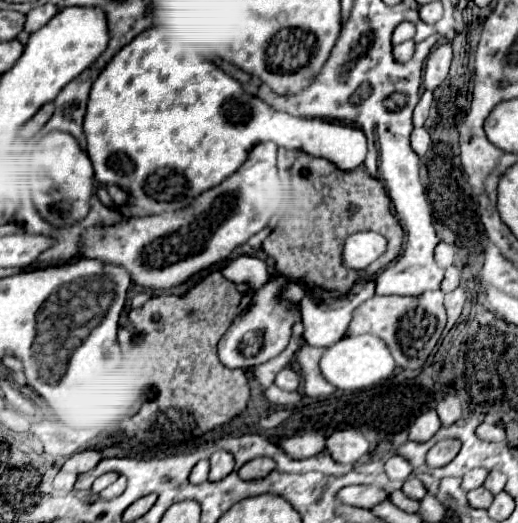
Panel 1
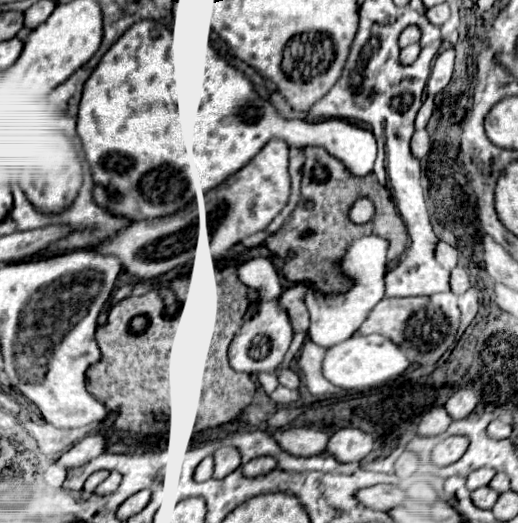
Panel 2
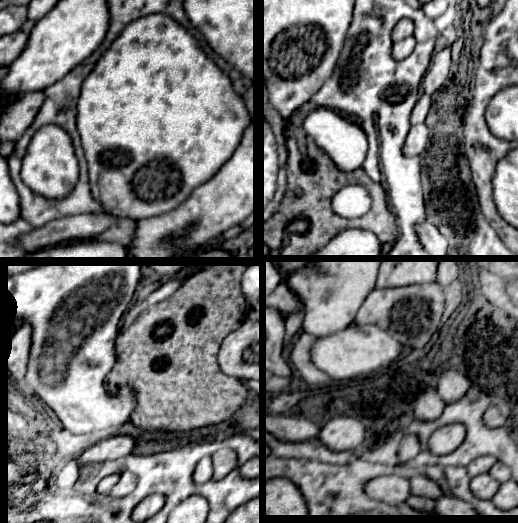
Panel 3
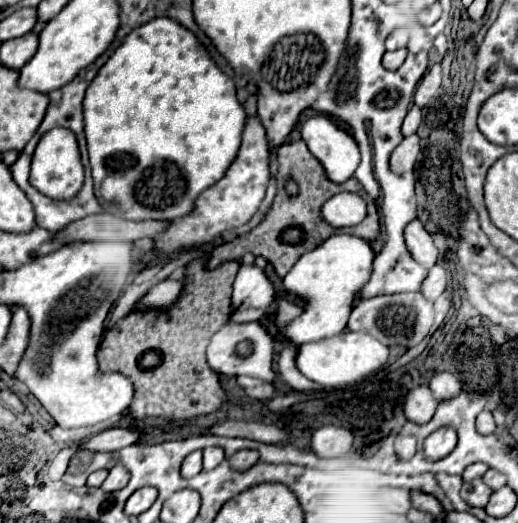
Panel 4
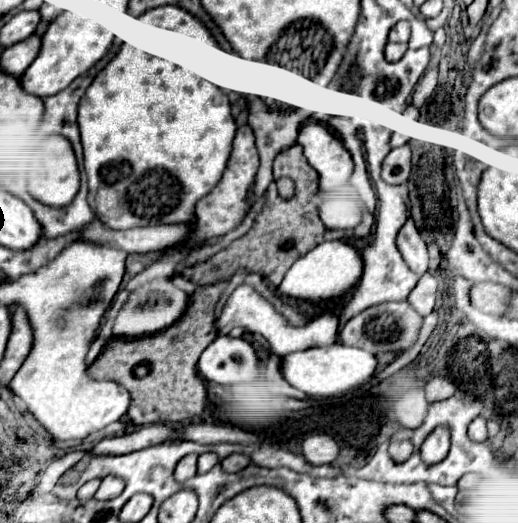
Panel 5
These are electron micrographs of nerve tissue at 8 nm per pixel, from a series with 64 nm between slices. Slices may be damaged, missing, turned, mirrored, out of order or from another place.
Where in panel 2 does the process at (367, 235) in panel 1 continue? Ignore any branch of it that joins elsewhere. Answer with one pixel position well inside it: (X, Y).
(333, 319)

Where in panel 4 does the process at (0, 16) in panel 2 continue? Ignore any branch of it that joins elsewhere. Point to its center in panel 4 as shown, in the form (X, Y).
(20, 24)

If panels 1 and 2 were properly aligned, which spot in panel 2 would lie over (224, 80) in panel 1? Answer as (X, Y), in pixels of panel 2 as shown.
(239, 81)

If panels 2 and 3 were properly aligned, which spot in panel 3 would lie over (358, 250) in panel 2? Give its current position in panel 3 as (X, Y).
(351, 242)

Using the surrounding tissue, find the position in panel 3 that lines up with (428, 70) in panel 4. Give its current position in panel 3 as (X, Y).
(433, 63)

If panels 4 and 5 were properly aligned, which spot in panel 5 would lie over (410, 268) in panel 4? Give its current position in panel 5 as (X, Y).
(406, 277)

